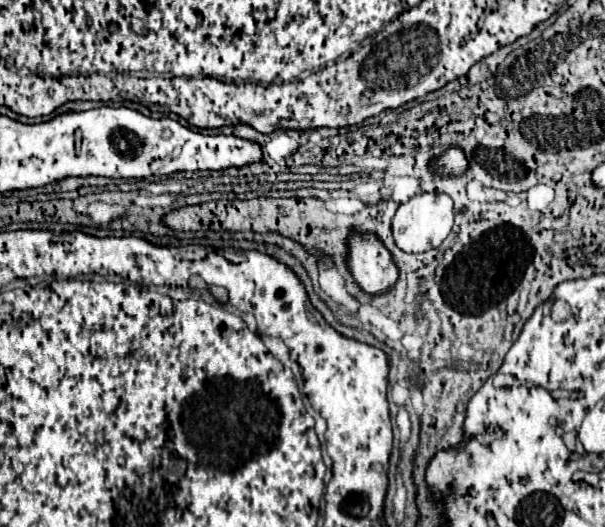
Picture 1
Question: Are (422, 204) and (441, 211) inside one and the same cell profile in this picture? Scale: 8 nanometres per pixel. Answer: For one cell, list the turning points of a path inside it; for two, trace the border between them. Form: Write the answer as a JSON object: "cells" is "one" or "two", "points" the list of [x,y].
{"cells":"one","points":[[432,209]]}

